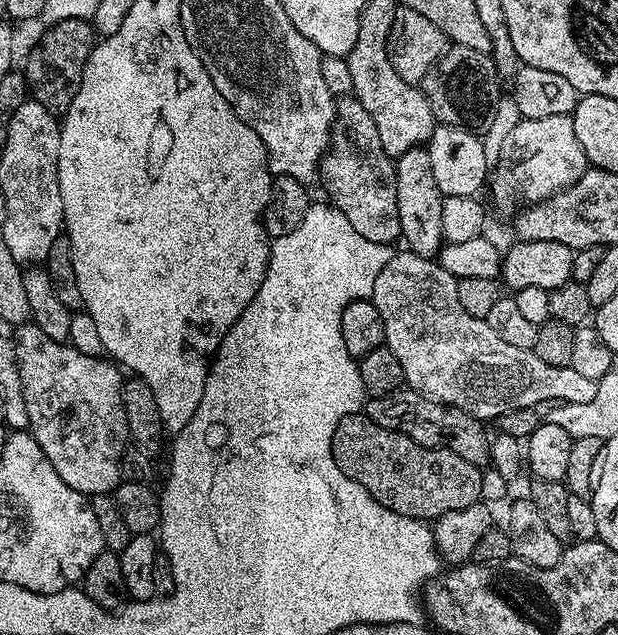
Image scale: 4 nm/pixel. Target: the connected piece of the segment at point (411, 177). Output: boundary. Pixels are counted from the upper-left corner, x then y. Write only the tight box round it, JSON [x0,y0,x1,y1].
[396,146,444,256]

